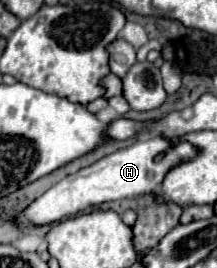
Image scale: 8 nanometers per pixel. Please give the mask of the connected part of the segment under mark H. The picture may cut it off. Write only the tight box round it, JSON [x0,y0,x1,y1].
[17,135,201,225]

